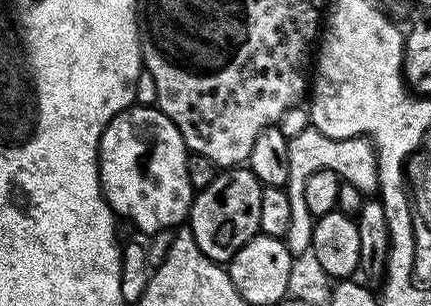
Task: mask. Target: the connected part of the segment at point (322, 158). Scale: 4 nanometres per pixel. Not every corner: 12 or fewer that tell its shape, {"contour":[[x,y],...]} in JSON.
{"contour":[[315,128],[289,137],[288,186],[303,192],[319,170],[366,196],[380,189],[370,138]]}

